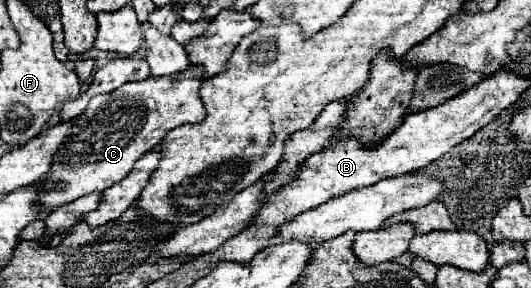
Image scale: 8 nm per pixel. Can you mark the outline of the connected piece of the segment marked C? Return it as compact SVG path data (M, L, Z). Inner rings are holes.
M188 68L180 76L148 76L140 82L128 82L116 92L92 98L86 110L74 118L70 134L52 158L52 168L40 186L40 214L50 214L84 194L110 188L128 176L134 162L160 144L172 128L204 120L206 110L198 98L202 74L202 68Z

